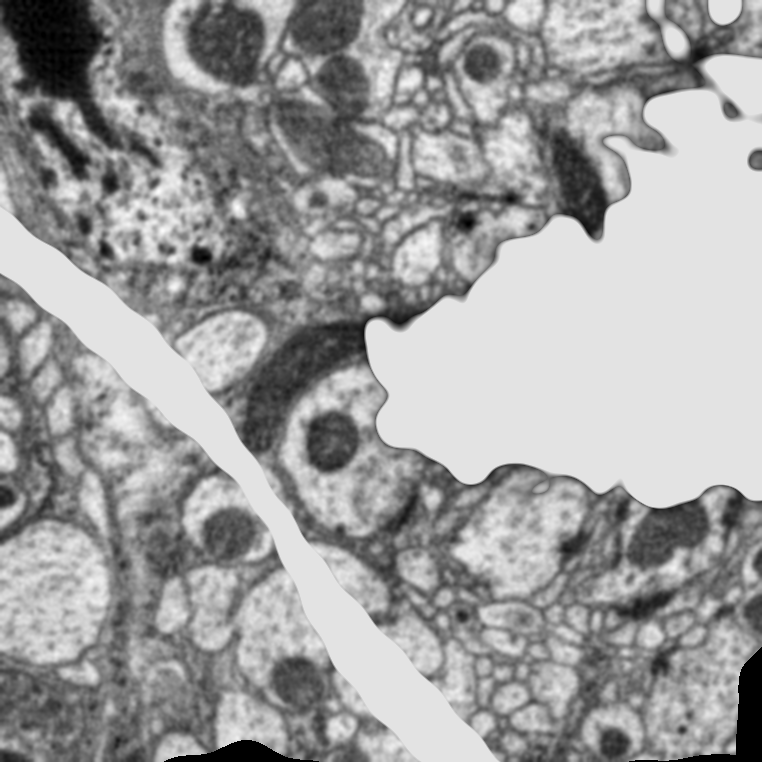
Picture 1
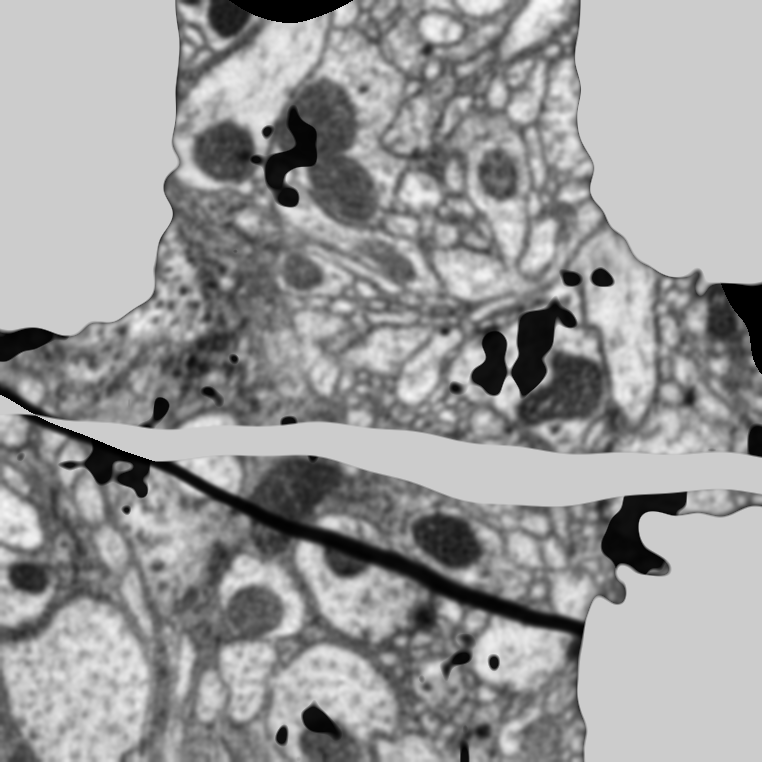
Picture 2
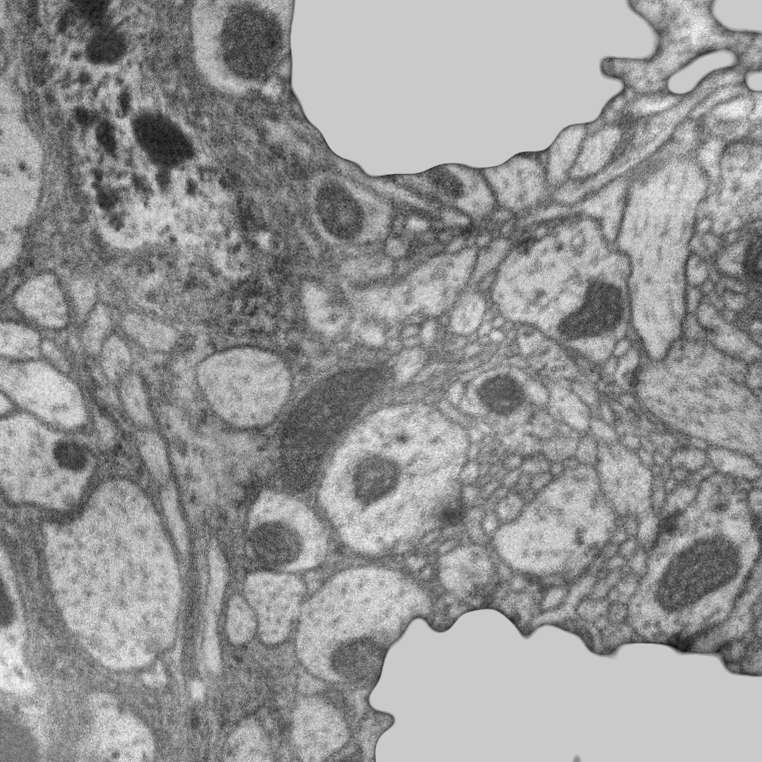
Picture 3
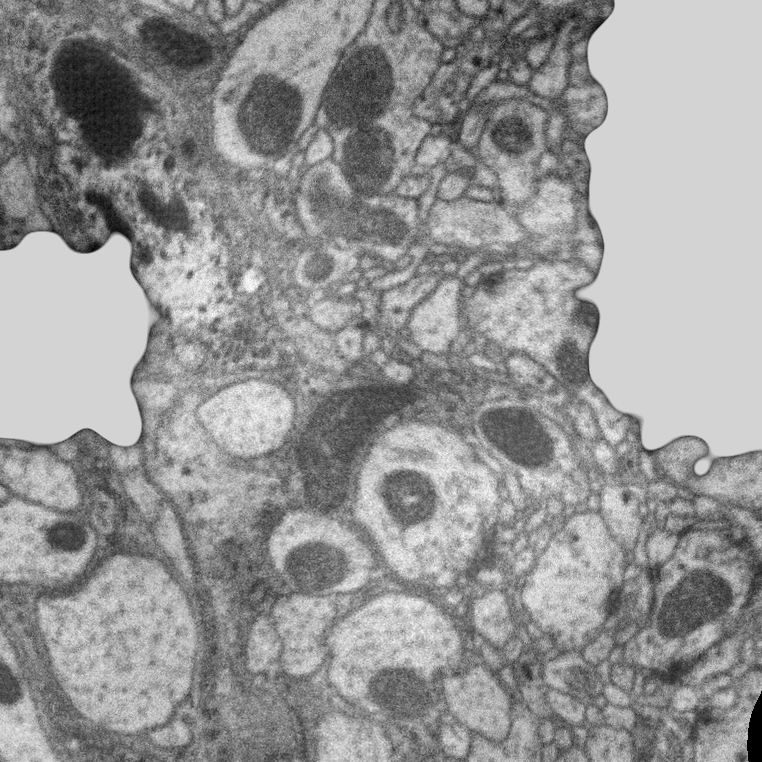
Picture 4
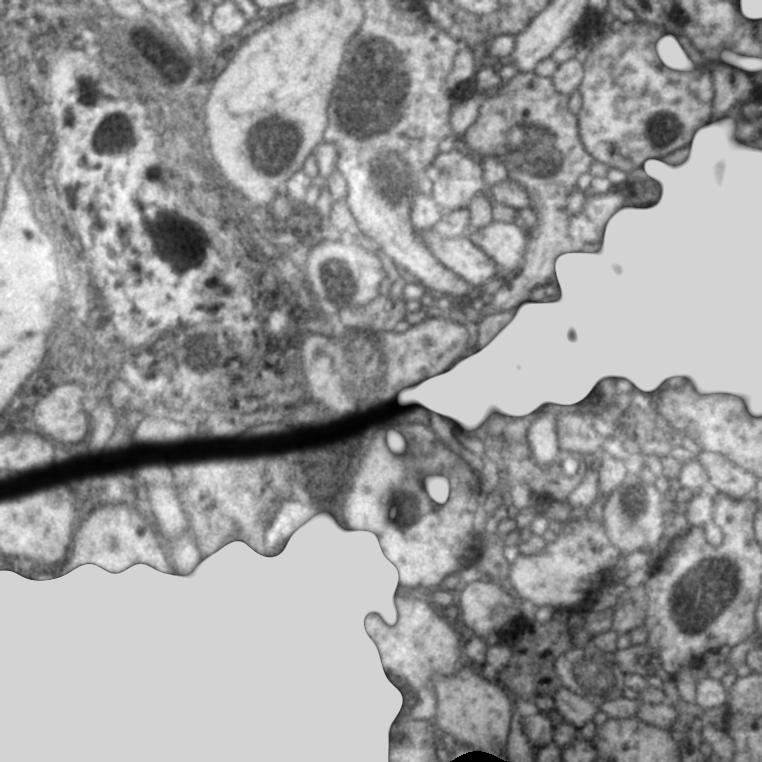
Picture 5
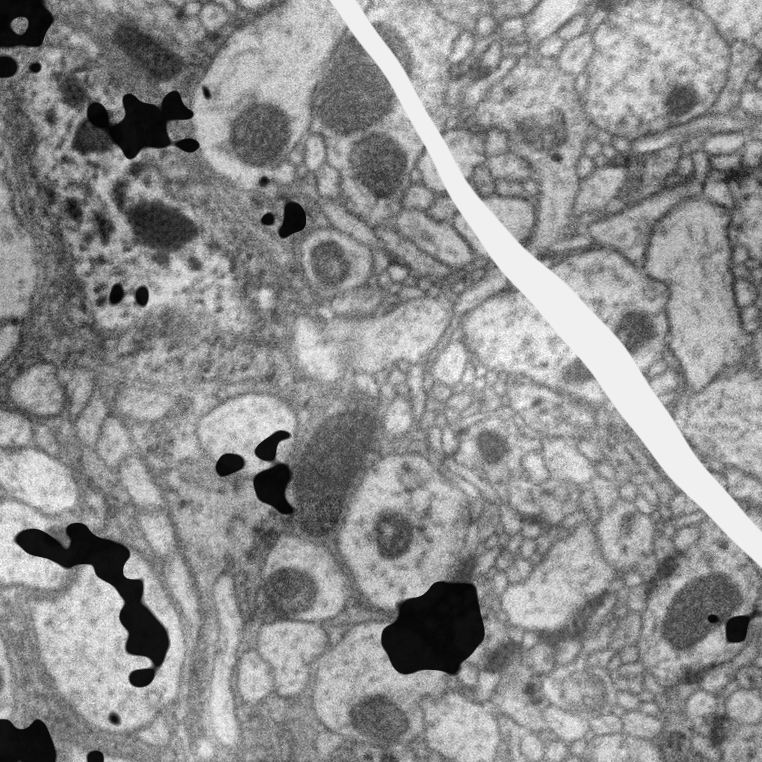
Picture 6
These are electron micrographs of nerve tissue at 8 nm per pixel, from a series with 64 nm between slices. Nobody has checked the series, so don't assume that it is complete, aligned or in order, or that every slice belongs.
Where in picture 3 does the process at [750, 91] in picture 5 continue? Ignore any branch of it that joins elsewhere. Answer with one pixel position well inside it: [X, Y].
[519, 183]

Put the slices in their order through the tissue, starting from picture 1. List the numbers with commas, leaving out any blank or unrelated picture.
1, 4, 2, 3, 6, 5

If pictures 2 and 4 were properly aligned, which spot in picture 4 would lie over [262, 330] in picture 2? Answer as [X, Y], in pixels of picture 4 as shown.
[286, 323]

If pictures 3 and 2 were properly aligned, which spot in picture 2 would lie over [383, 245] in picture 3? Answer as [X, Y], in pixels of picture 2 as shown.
[338, 300]

